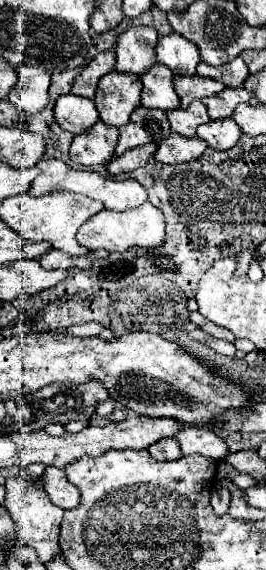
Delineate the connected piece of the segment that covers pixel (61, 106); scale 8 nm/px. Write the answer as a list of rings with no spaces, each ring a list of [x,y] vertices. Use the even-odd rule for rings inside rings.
[[[64,94],[54,104],[54,118],[62,130],[78,134],[86,132],[88,128],[92,128],[92,124],[98,122],[98,112],[94,100]]]

